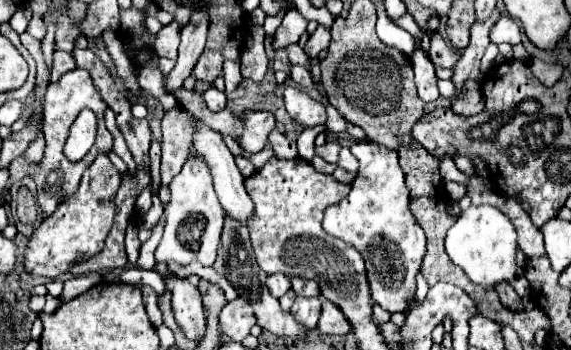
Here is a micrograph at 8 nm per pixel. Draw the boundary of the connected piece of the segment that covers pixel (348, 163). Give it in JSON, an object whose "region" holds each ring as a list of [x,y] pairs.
{"region":[[[342,147],[342,149],[340,149],[338,167],[346,169],[346,171],[352,171],[352,173],[356,173],[356,171],[358,171],[358,161],[356,161],[356,157],[350,153],[350,149],[348,149],[348,147]]]}

